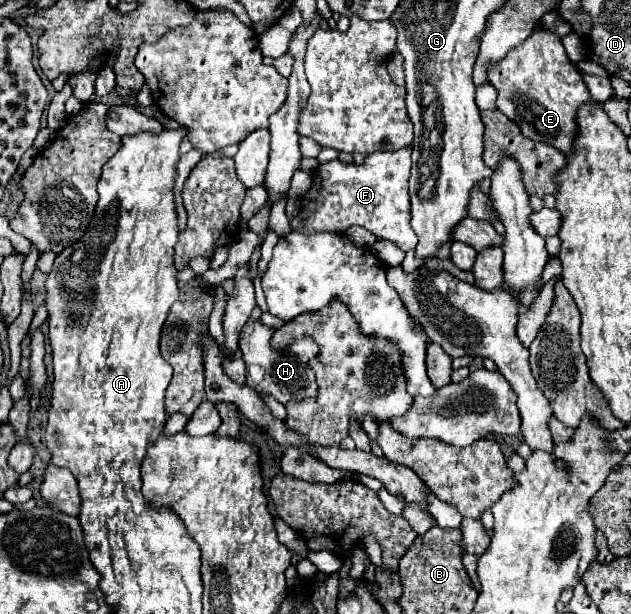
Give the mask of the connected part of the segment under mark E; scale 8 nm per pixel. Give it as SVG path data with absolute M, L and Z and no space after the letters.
M535 26L533 34L521 46L509 50L509 54L495 66L489 66L487 76L489 84L497 90L497 110L513 120L523 136L551 144L563 154L571 152L573 136L577 132L577 108L593 100L581 72L569 62L561 38L555 32Z

